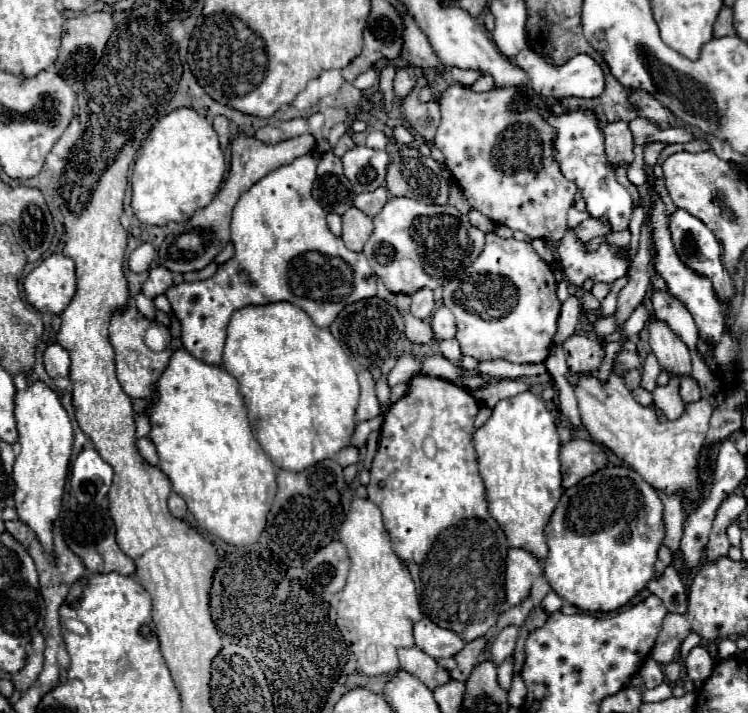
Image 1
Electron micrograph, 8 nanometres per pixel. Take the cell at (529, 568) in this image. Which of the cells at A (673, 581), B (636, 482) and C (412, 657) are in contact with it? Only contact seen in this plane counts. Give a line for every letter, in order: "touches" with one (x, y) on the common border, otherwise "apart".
A: apart
B: touches (542, 567)
C: apart

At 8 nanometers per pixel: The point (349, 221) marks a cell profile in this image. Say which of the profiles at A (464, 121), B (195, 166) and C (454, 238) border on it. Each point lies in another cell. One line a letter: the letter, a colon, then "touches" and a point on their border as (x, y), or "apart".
A: apart
B: apart
C: touches (370, 235)

